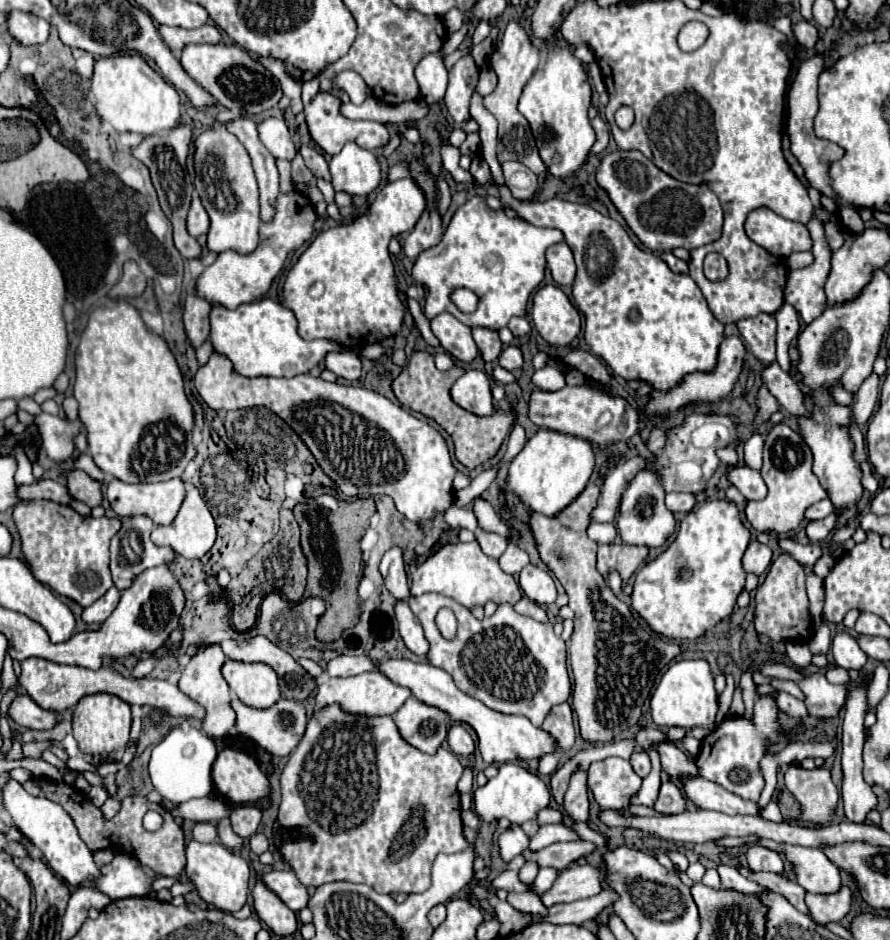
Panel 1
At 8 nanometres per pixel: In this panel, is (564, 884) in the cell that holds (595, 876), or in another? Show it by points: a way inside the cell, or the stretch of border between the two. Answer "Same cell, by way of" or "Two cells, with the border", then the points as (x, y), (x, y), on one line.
Same cell, by way of (587, 884)

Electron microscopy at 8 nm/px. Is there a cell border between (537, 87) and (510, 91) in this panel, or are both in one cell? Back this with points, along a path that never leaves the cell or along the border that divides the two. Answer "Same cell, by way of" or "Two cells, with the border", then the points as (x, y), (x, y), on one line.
Two cells, with the border (542, 59), (540, 66), (533, 73), (533, 77), (525, 85), (518, 104), (519, 113), (529, 122), (536, 143)

